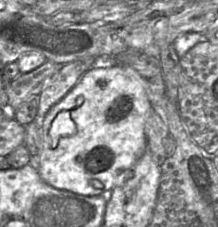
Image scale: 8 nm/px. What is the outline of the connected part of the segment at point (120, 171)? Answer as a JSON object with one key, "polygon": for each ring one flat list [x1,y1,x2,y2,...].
{"polygon":[[103,59,103,62,98,62,88,70,78,83,49,109,42,125,42,149,38,158,32,157,32,163,37,166,42,180,56,189,68,190,83,196,97,196,105,191,112,191,115,187,124,184,132,176,136,163,148,149,146,121,150,110,151,103,146,92,146,84,142,77,128,65,117,63,115,59]]}

